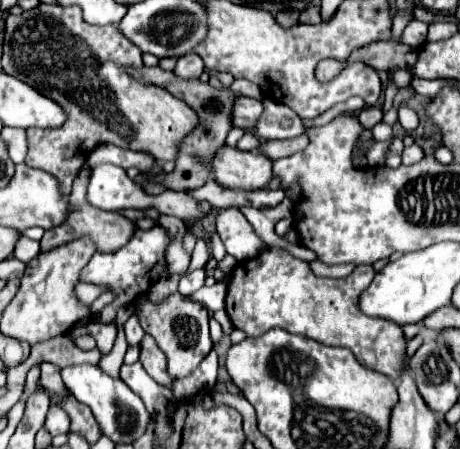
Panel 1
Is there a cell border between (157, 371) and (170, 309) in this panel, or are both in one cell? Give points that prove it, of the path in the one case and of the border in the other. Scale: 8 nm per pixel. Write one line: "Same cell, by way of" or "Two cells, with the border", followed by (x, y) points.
Two cells, with the border (146, 334), (150, 334), (156, 340), (158, 347), (160, 347), (160, 349), (162, 349), (162, 351), (166, 354), (167, 372), (173, 380)

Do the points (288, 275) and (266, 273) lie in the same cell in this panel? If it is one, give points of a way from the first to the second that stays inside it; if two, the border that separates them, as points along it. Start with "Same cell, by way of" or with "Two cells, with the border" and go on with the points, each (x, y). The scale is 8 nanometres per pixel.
Same cell, by way of (277, 280)

